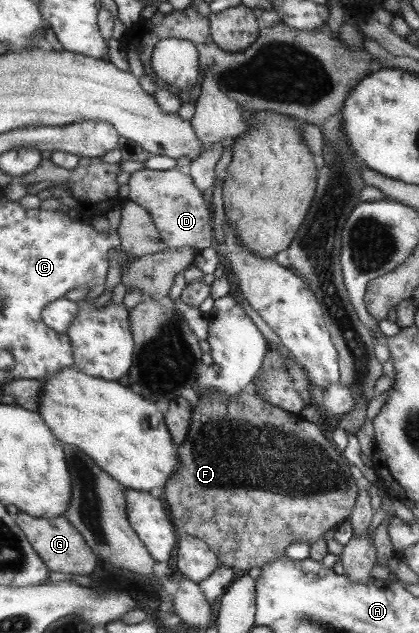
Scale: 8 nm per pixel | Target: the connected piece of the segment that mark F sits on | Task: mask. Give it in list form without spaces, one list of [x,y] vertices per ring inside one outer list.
[[[242,390],[236,396],[227,397],[220,391],[204,391],[192,402],[191,415],[184,442],[177,445],[178,463],[173,476],[166,481],[162,496],[166,499],[167,508],[170,508],[170,518],[174,528],[180,534],[192,535],[205,541],[209,548],[217,555],[222,566],[238,568],[238,570],[250,570],[250,568],[261,568],[266,564],[285,556],[285,550],[297,540],[305,540],[308,543],[322,538],[328,530],[348,520],[350,510],[356,504],[356,492],[359,492],[354,480],[348,474],[348,464],[344,458],[340,458],[330,442],[324,440],[320,430],[310,421],[304,422],[304,434],[300,428],[302,420],[294,413],[286,412],[285,409],[268,404],[251,390]]]

